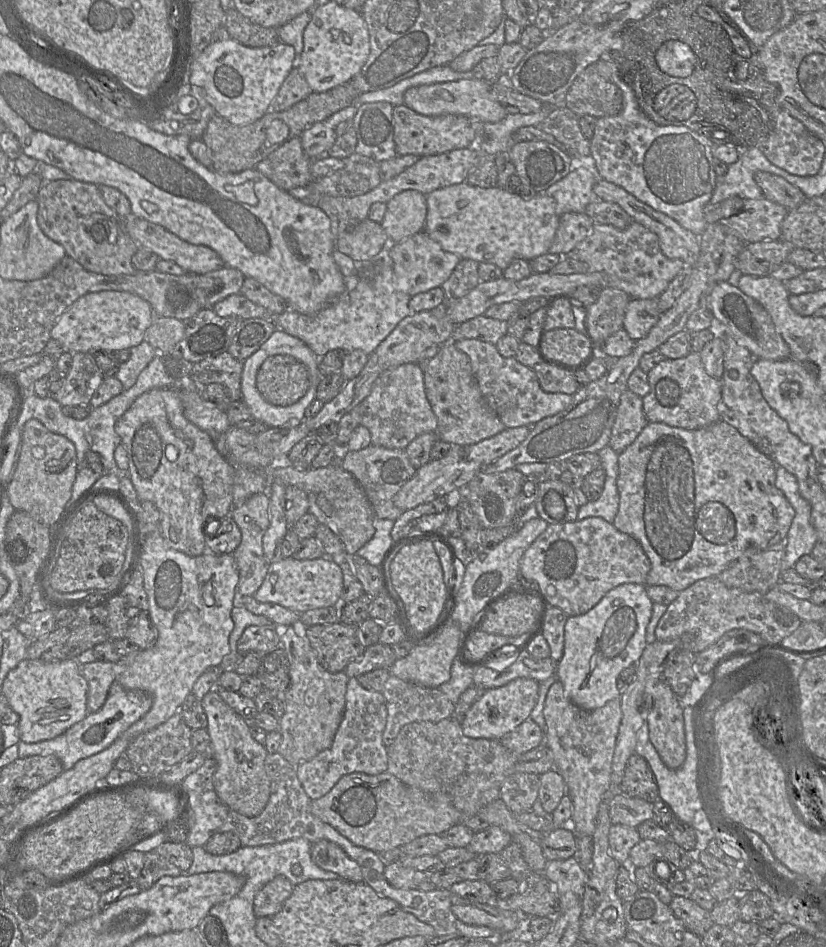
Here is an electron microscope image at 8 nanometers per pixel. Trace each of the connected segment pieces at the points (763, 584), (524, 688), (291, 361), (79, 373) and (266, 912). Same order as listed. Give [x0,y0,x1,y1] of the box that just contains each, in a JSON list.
[[717,549,784,594],[461,677,539,740],[257,355,310,406],[50,352,104,407],[254,875,294,918]]

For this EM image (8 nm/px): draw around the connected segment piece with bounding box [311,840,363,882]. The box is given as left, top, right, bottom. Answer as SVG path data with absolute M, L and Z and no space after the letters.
M320 840L312 843L311 859L318 867L338 874L341 879L352 882L363 881L360 865L333 842Z

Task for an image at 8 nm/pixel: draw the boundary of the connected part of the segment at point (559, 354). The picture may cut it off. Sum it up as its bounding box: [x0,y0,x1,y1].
[542,328,589,365]

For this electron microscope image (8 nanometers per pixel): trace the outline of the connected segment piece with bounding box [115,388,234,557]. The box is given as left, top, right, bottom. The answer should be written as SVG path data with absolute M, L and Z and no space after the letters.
M155 388L140 395L117 420L115 431L128 454L128 475L140 501L152 502L160 513L160 529L168 547L188 556L207 552L204 525L208 518L231 515L234 467L218 452L211 436L189 422L175 388Z

